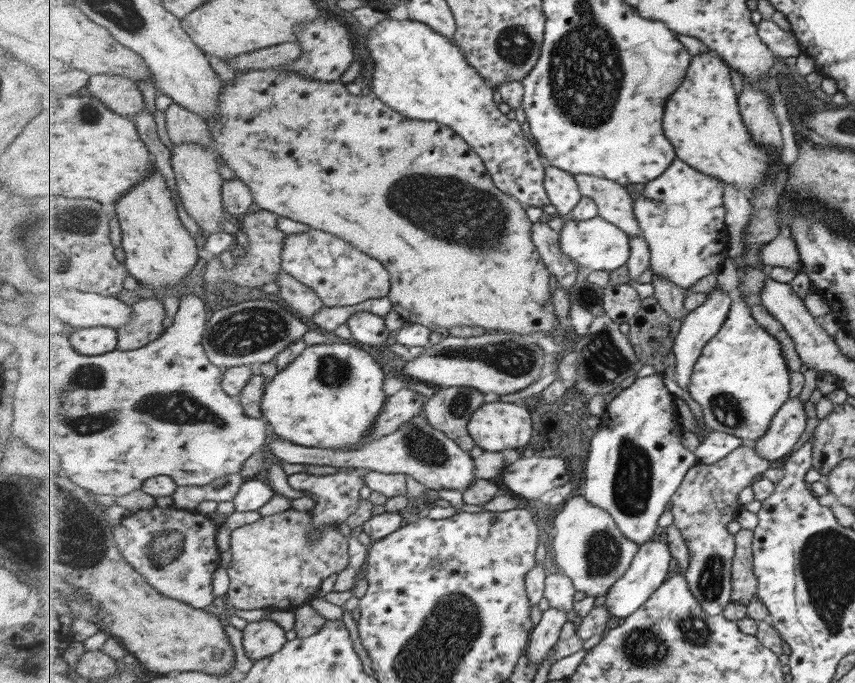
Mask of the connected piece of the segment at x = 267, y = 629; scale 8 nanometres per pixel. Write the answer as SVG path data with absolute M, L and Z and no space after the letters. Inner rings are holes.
M270 619L250 622L242 632L244 651L253 662L277 654L287 644L285 630Z

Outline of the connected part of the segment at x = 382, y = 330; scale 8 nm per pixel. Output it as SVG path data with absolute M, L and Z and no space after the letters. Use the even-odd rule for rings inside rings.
M367 309L355 313L346 322L351 336L368 346L383 347L389 338L389 330L382 316L377 316Z

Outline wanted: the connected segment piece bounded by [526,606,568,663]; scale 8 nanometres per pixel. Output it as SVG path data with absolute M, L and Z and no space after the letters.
M549 607L542 613L541 620L536 624L530 636L530 646L526 652L530 654L532 661L541 663L546 654L555 646L563 626L567 624L568 614L557 607Z

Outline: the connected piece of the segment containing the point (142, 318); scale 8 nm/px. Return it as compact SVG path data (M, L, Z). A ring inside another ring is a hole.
M139 299L132 307L131 320L118 330L119 350L128 351L147 346L157 340L166 329L163 320L167 318L167 310L161 299Z

